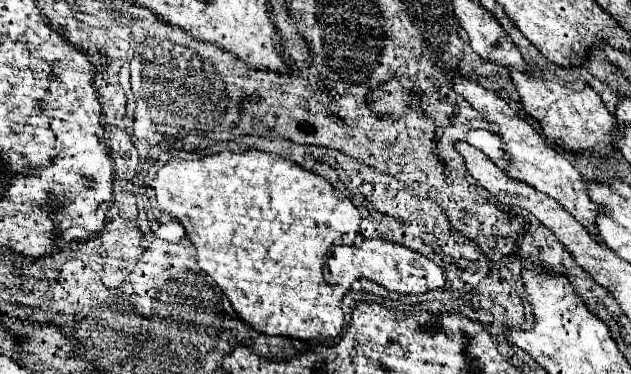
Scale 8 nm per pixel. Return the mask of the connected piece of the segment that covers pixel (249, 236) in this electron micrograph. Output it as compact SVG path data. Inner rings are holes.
M252 150L246 154L220 152L216 156L206 156L204 160L172 158L158 170L152 188L156 192L158 210L176 218L184 226L188 240L194 246L198 244L198 266L222 292L226 290L236 316L266 336L286 336L304 342L336 338L344 324L342 299L357 279L368 278L400 296L430 292L442 288L446 282L444 270L438 264L414 250L404 250L404 246L378 238L364 240L360 248L352 246L358 234L360 210L356 210L356 206L352 206L338 190L330 190L324 178L278 154ZM336 246L340 246L340 250L350 250L356 258L328 258Z

